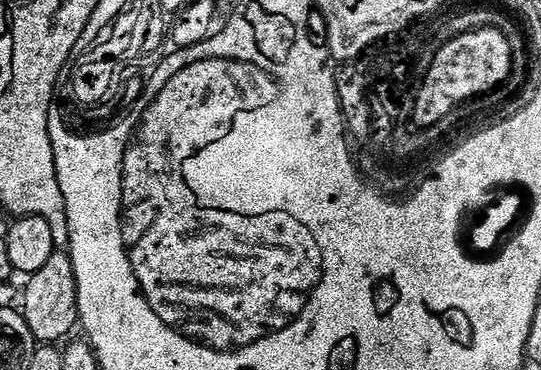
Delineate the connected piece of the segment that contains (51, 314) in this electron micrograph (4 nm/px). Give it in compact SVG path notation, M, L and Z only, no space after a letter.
M57 250L54 254L50 254L46 266L31 273L27 280L28 285L25 286L24 292L22 288L22 304L24 300L22 315L26 326L30 326L30 334L44 346L56 346L67 341L73 335L71 332L77 331L80 319L78 286L74 278L71 255L67 251Z

